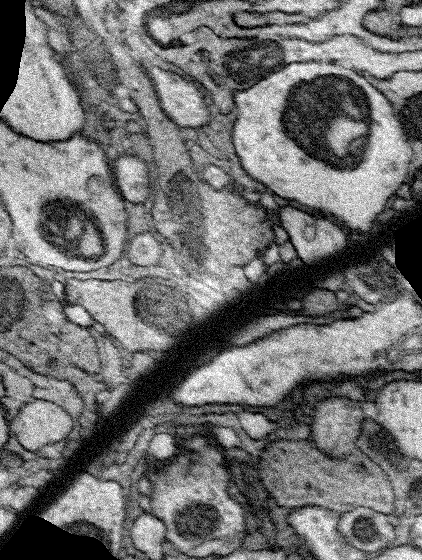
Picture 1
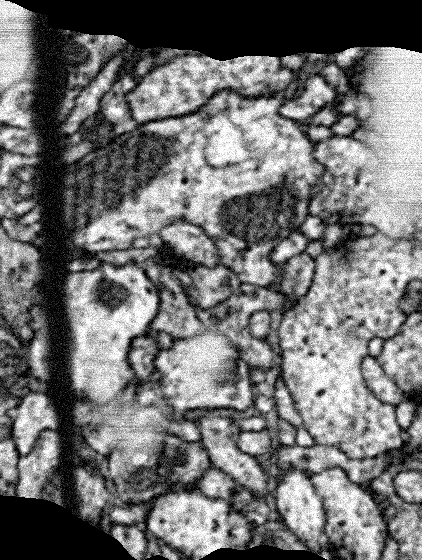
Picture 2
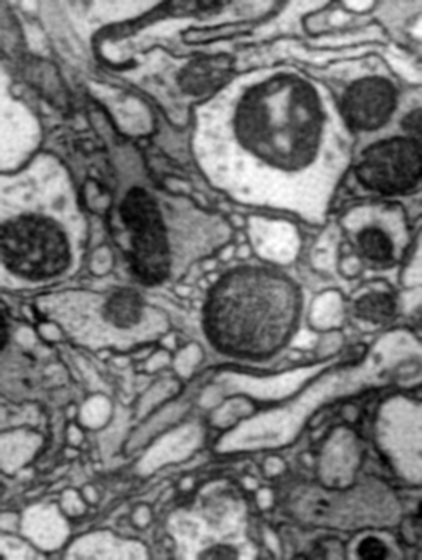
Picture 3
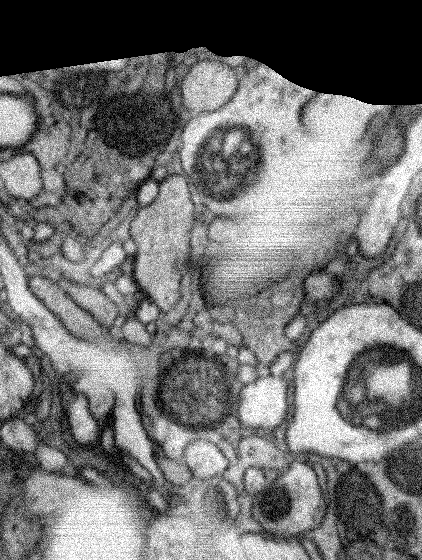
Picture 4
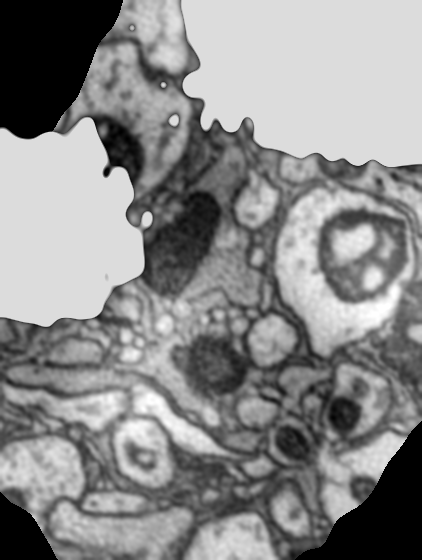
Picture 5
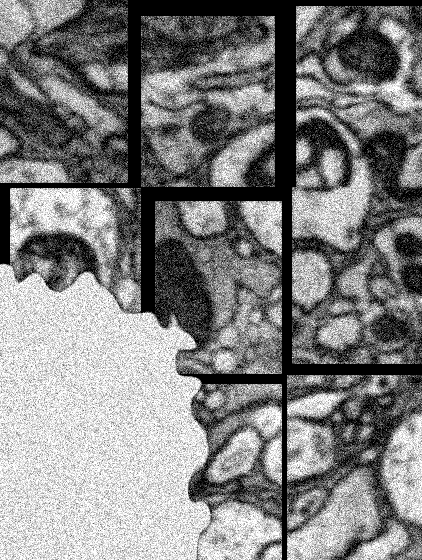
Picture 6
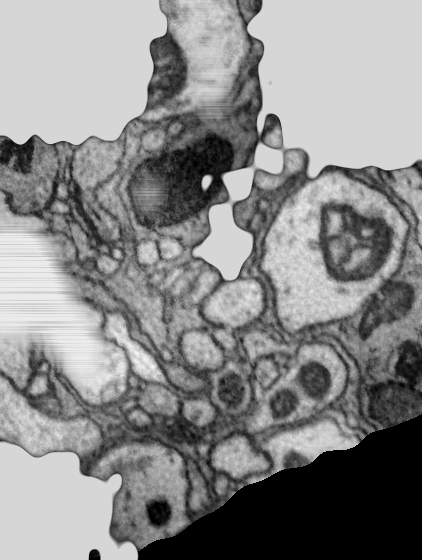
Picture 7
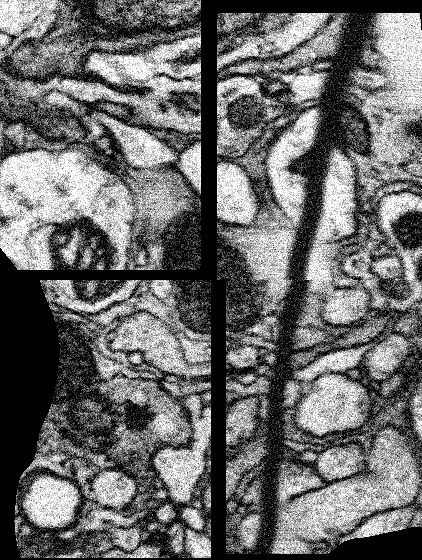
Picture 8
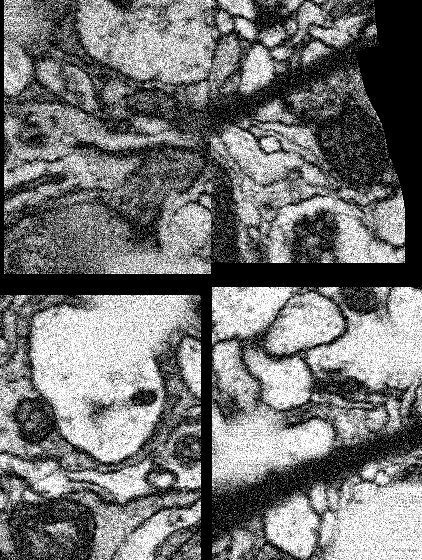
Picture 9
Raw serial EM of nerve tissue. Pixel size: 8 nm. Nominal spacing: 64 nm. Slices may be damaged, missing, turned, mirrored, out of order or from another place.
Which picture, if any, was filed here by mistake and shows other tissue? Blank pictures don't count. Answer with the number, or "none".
2

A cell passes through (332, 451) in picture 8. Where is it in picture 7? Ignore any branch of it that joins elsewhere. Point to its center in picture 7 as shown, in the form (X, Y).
(39, 386)

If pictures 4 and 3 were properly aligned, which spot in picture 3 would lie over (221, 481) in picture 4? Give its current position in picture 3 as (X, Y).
(347, 299)

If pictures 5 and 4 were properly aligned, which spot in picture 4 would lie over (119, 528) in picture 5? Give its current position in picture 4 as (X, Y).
(23, 466)

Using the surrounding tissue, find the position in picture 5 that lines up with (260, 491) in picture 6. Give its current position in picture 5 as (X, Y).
(97, 450)

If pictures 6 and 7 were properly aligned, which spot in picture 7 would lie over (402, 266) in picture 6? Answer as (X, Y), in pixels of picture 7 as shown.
(293, 378)

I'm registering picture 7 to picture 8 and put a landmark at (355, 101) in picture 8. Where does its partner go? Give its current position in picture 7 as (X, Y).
(413, 299)

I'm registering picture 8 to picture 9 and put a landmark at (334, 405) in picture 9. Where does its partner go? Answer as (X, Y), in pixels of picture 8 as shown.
(297, 441)

